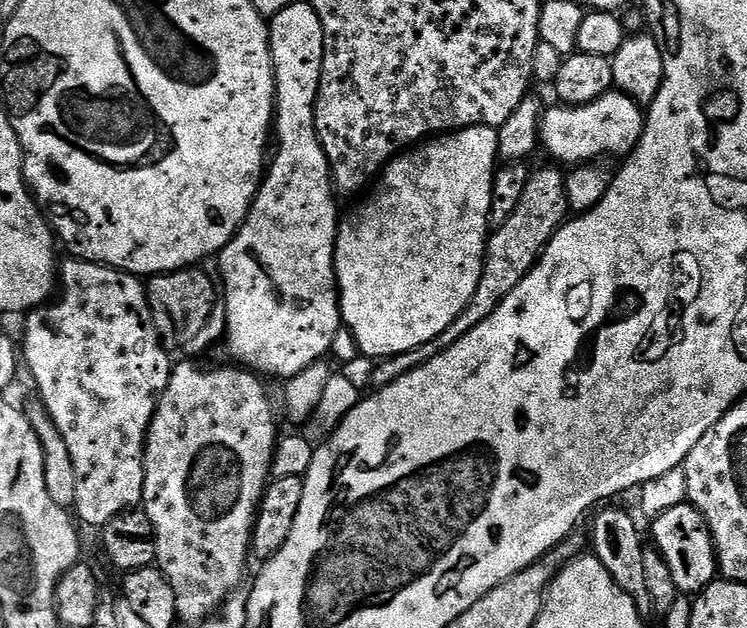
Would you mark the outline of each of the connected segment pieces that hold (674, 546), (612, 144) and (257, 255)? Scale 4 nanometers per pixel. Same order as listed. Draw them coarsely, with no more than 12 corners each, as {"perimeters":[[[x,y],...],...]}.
{"perimeters":[[[682,503],[651,521],[677,593],[718,579],[706,518]],[[613,90],[540,118],[560,166],[627,157],[645,109]],[[311,3],[268,24],[280,139],[219,253],[228,352],[287,378],[342,327]]]}

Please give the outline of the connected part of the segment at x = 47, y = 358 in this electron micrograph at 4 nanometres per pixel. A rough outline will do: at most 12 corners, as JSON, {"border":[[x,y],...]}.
{"border":[[68,258],[22,360],[100,530],[174,360],[141,277]]}

